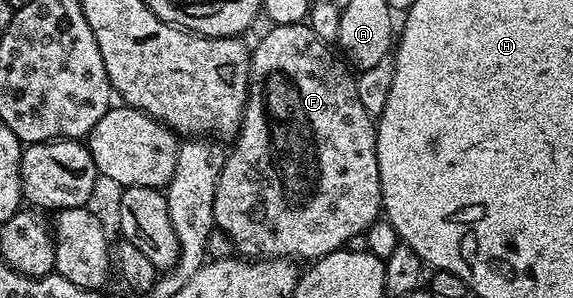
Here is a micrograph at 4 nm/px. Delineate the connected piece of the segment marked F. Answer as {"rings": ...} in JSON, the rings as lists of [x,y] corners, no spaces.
{"rings":[[[308,23],[279,25],[273,24],[259,46],[251,49],[249,57],[249,93],[245,102],[245,112],[241,116],[241,129],[232,141],[233,149],[228,149],[225,165],[215,186],[213,222],[225,232],[234,249],[245,258],[280,260],[288,258],[294,262],[312,262],[321,256],[346,247],[349,239],[365,233],[382,215],[381,183],[379,182],[379,162],[377,161],[377,126],[374,117],[363,110],[359,102],[359,90],[354,73],[338,57],[333,57],[334,49],[315,36]]]}

